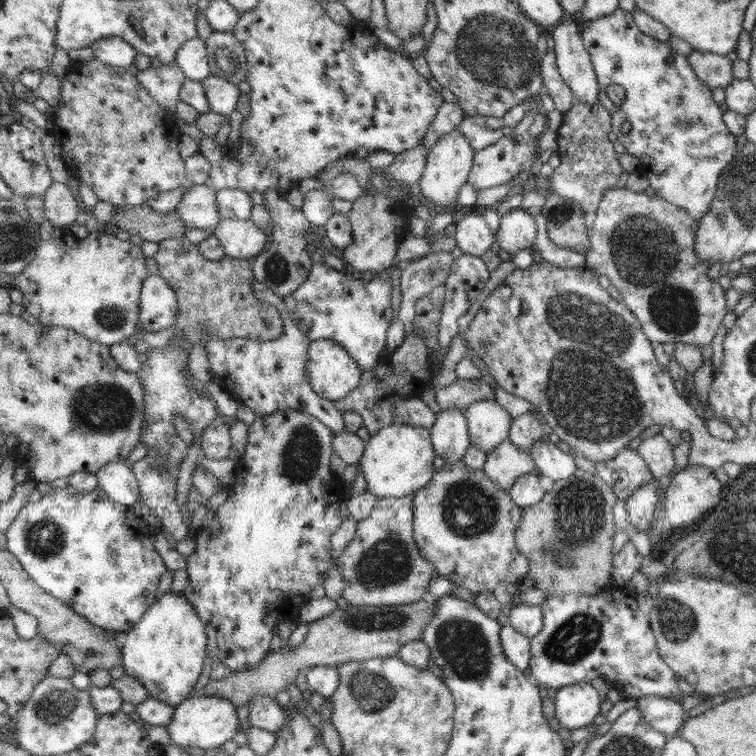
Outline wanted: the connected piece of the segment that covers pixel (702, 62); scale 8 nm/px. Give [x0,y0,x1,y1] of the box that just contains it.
[688,51,733,91]

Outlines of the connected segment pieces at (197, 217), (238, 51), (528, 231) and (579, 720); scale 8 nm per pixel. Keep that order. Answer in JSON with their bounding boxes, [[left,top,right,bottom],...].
[[174,182,222,231],[206,32,248,86],[495,208,536,256],[555,682,600,730]]

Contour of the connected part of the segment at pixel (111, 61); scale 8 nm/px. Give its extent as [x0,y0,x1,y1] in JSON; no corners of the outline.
[89,37,138,70]

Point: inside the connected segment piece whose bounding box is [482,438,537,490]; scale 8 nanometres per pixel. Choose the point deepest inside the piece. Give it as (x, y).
(506, 462)

